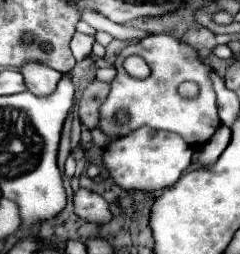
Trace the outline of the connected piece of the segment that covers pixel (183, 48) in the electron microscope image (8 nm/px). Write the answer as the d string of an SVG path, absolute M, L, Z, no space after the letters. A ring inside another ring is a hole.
M148 35L142 41L124 47L122 53L116 57L114 67L118 69L118 75L110 83L112 91L100 109L100 129L108 137L120 137L124 133L130 133L132 129L148 125L152 129L178 133L188 145L198 147L198 145L204 145L216 133L216 129L222 125L218 111L216 111L216 95L214 95L212 83L208 79L210 67L200 61L198 53L190 45L178 41L170 35ZM130 55L140 55L150 65L152 73L146 79L132 79L126 73L124 61ZM184 81L198 83L200 91L196 97L188 99L178 93L178 87ZM120 111L128 113L126 123L118 123L116 113L120 113Z

